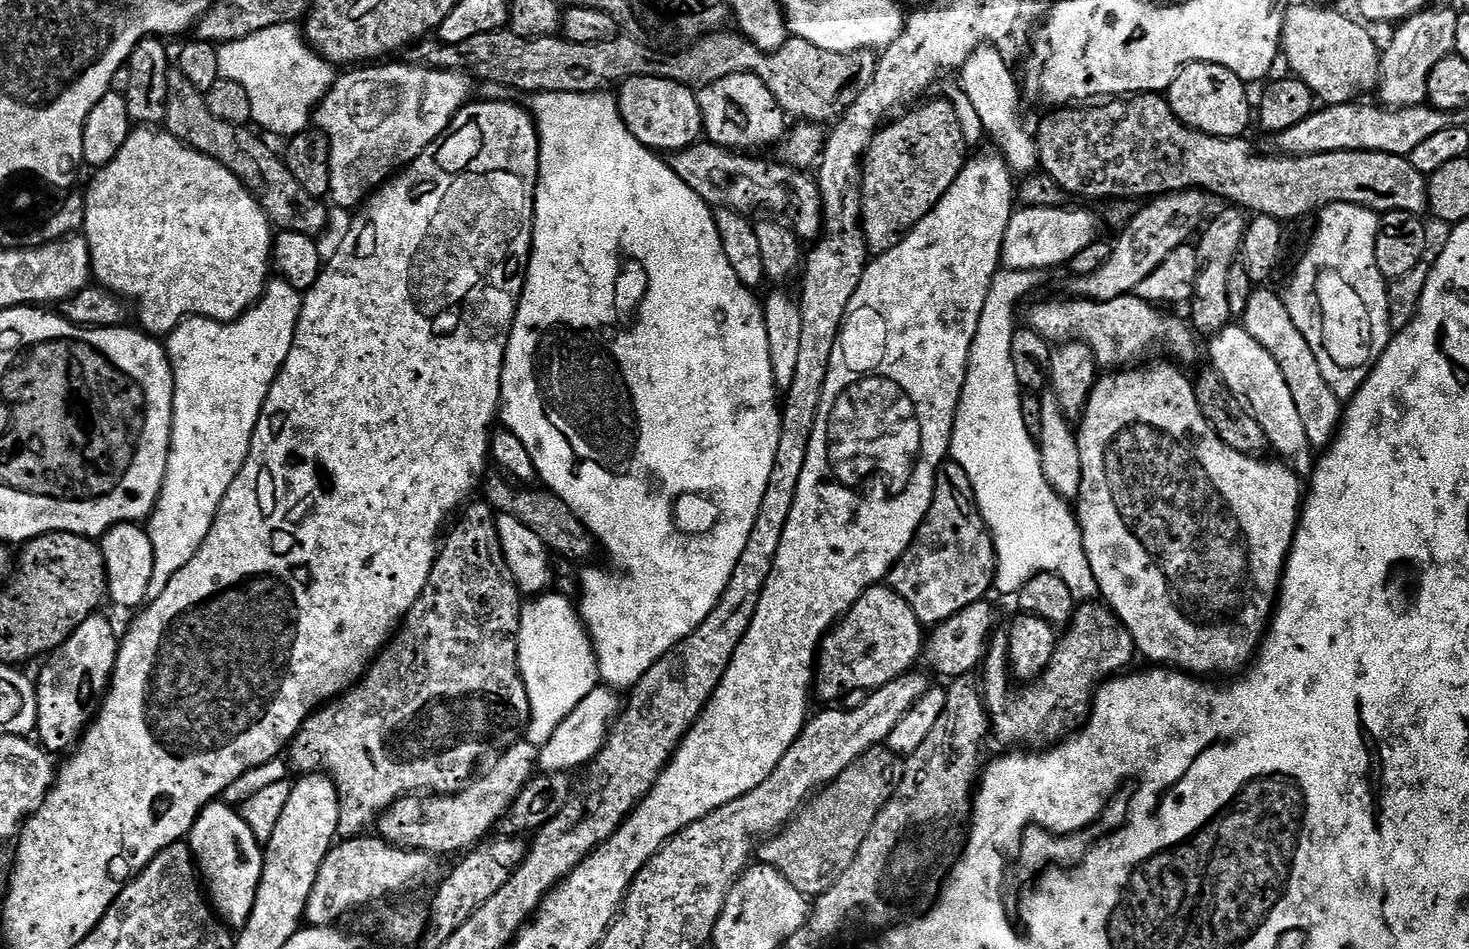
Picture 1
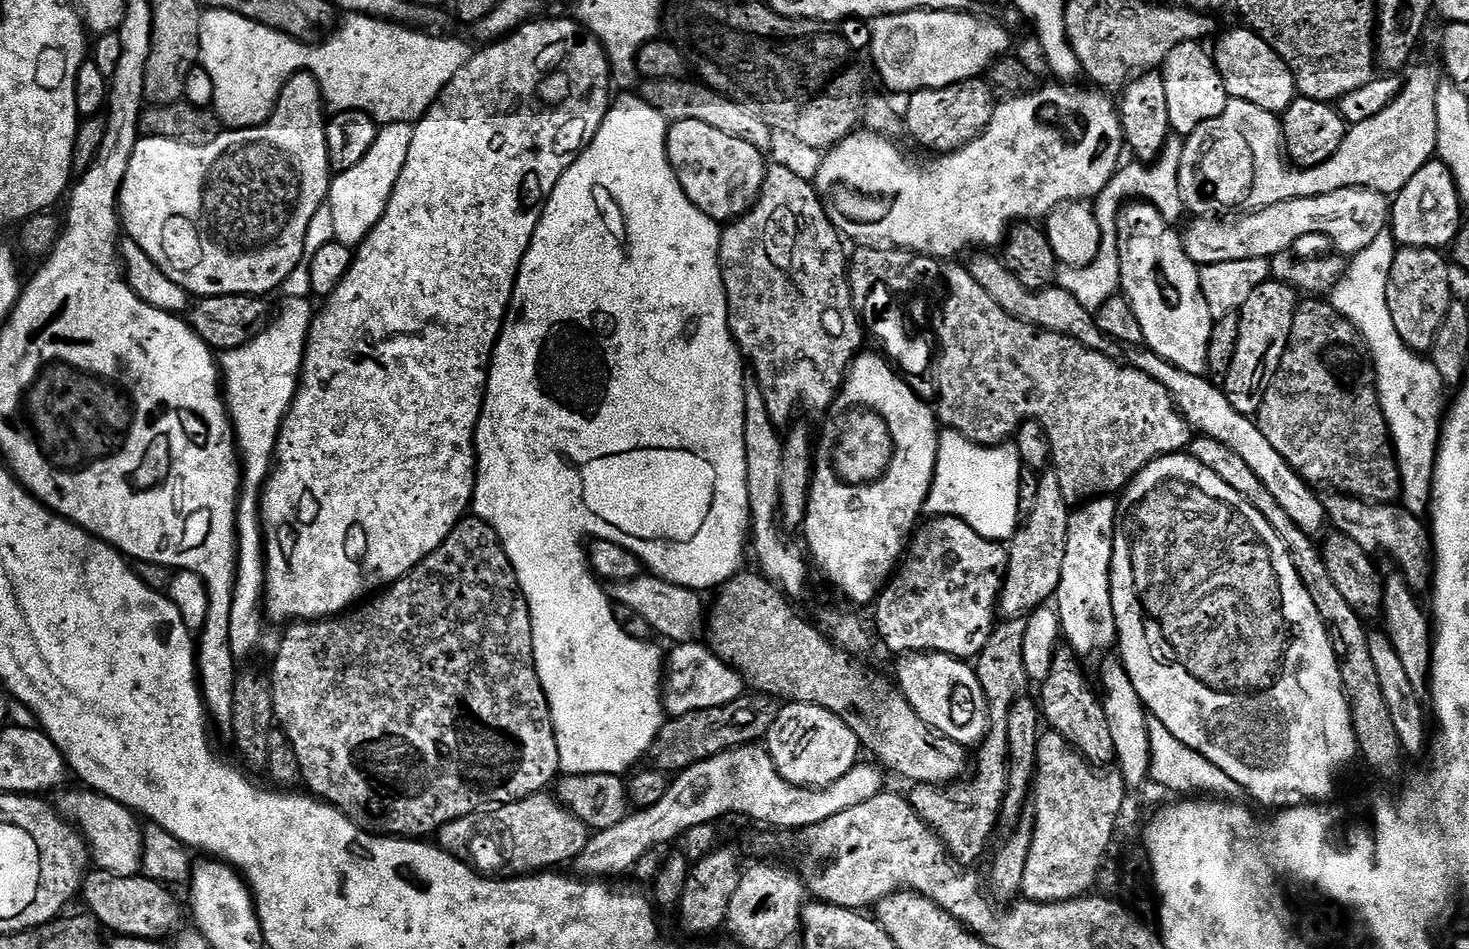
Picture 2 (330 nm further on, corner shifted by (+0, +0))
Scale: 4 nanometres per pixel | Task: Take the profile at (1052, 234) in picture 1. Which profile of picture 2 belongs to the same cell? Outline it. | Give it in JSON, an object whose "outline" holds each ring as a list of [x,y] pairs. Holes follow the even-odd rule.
{"outline":[[[1347,188],[1334,190],[1334,194],[1322,194],[1314,198],[1294,198],[1278,202],[1278,206],[1263,208],[1257,212],[1245,212],[1231,218],[1196,218],[1188,229],[1183,229],[1184,252],[1198,266],[1217,264],[1218,262],[1242,262],[1262,258],[1268,260],[1279,252],[1295,249],[1303,236],[1329,236],[1336,248],[1345,257],[1351,258],[1357,252],[1366,250],[1378,234],[1382,234],[1390,224],[1390,200],[1383,192],[1371,192],[1369,188]]]}

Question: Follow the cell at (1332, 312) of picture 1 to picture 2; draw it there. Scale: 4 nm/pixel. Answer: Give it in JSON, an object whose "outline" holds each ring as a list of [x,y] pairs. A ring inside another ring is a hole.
{"outline":[[[1391,231],[1378,234],[1366,250],[1357,252],[1347,261],[1343,276],[1330,293],[1330,302],[1360,331],[1360,337],[1368,346],[1372,367],[1376,370],[1376,392],[1380,395],[1382,414],[1388,423],[1392,449],[1400,467],[1399,499],[1407,512],[1423,517],[1429,511],[1432,498],[1436,451],[1440,449],[1442,421],[1446,415],[1446,385],[1431,359],[1413,352],[1398,338],[1394,318],[1390,318],[1386,282],[1397,251]]]}

